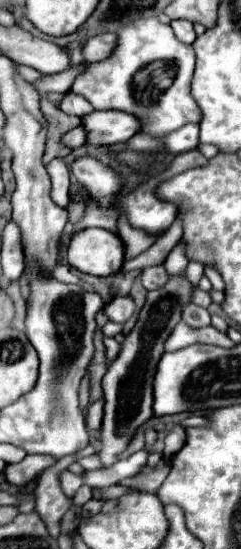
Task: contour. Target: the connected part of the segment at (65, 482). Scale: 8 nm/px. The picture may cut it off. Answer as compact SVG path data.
M63 471L63 473L59 473L59 483L61 483L61 489L63 489L65 495L73 495L73 493L77 493L79 485L89 485L87 479L83 479L83 477L79 477L79 475L71 473L71 471Z

